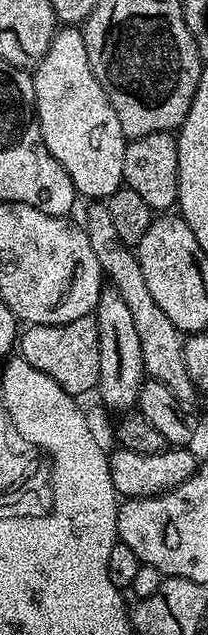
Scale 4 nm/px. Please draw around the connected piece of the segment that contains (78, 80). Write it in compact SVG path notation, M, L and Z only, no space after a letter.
M64 25L57 30L50 41L50 49L46 49L46 57L42 57L42 61L34 68L32 84L36 94L36 116L46 149L50 149L66 173L70 173L70 181L74 181L74 189L81 196L89 195L92 201L107 200L108 196L121 188L124 181L122 157L126 140L118 121L118 113L114 113L114 105L110 105L98 77L94 77L90 69L84 32L79 26Z

